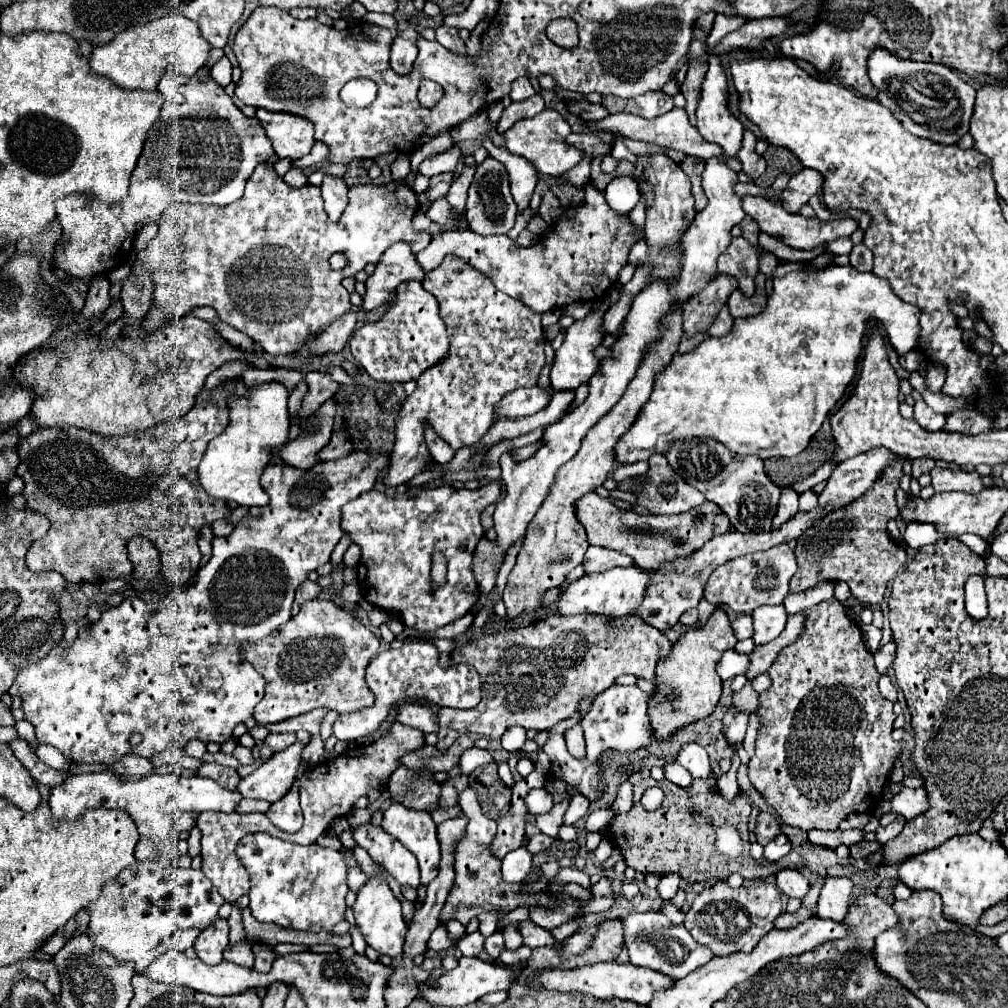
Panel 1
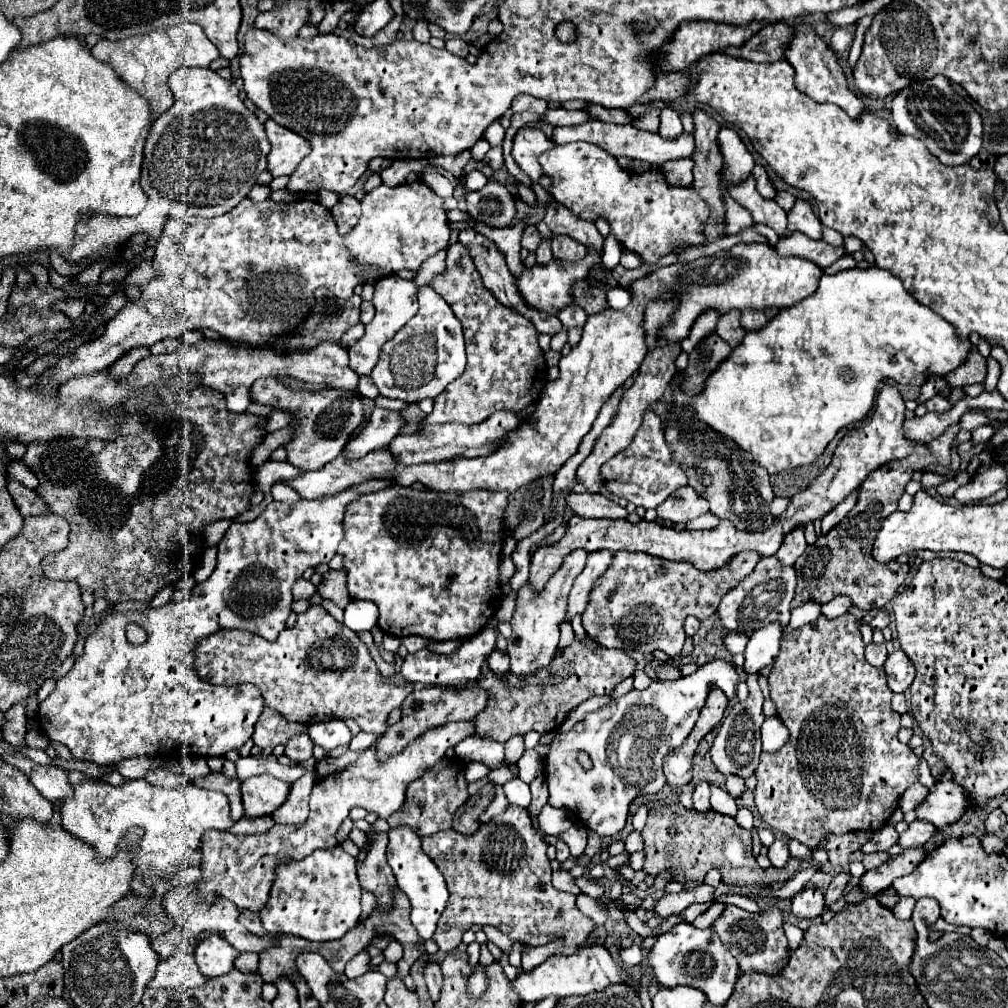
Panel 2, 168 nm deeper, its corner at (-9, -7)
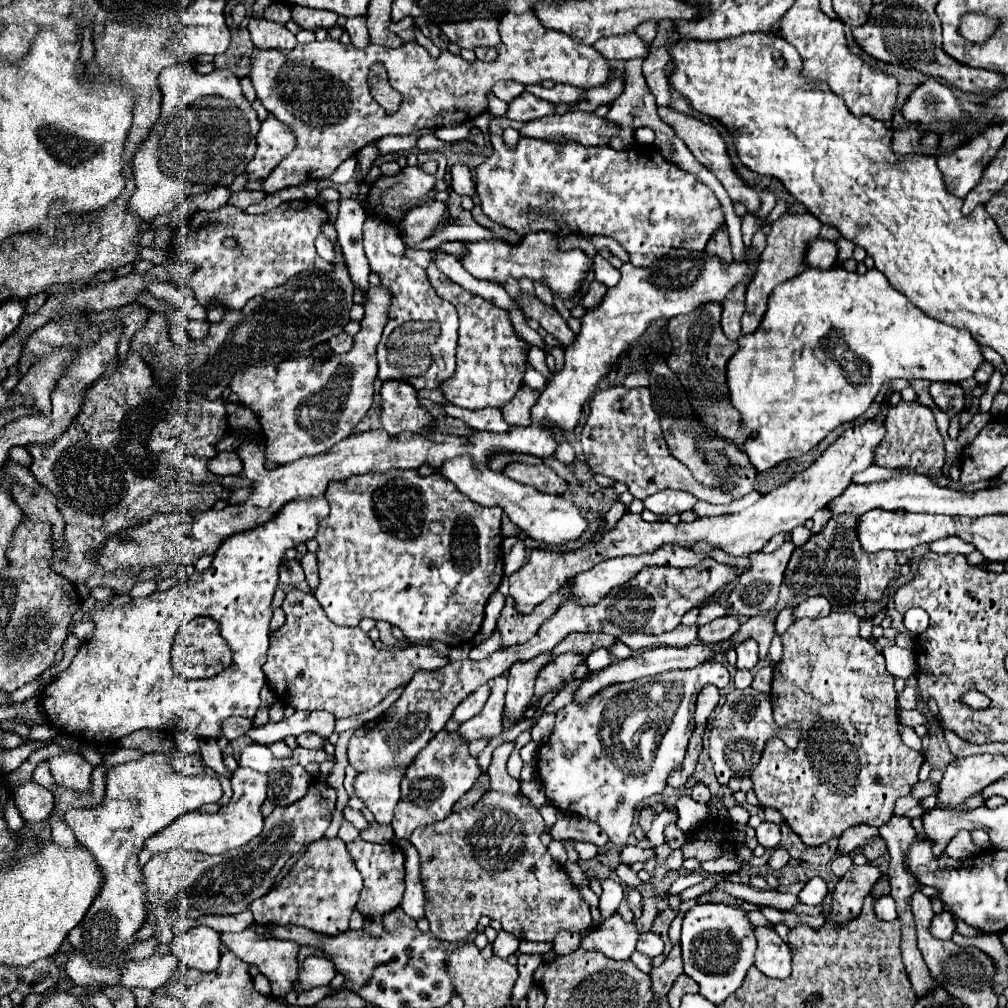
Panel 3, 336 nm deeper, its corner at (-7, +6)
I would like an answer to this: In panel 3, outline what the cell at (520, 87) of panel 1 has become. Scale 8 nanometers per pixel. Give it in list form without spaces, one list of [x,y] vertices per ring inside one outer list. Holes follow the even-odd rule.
[[[500,82],[500,84],[494,84],[494,86],[492,86],[492,92],[494,92],[494,96],[498,96],[500,100],[510,102],[510,100],[514,100],[516,96],[520,96],[520,94],[524,92],[524,84]]]

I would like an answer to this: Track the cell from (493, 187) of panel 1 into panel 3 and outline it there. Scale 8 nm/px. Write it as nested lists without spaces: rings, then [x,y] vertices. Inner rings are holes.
[[[454,164],[450,170],[452,178],[450,178],[450,188],[460,194],[460,196],[474,196],[476,192],[476,184],[472,180],[472,174],[468,170],[468,166],[464,164]]]

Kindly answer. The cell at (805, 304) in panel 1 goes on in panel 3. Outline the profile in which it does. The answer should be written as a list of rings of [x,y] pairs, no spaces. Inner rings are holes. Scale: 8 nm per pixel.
[[[808,268],[806,272],[802,272],[800,276],[788,280],[784,284],[780,284],[772,292],[772,296],[768,300],[768,312],[764,314],[760,328],[750,336],[742,336],[738,342],[740,342],[740,348],[728,362],[728,388],[730,388],[730,398],[732,398],[734,408],[742,414],[742,430],[748,434],[748,444],[744,444],[746,452],[750,456],[750,462],[760,472],[776,466],[782,460],[790,460],[790,458],[798,458],[798,456],[806,454],[828,432],[832,432],[834,428],[838,428],[844,422],[852,422],[858,416],[862,416],[870,408],[870,404],[874,402],[878,392],[884,388],[884,384],[888,384],[894,378],[930,380],[930,382],[934,382],[934,380],[938,380],[938,382],[962,382],[966,378],[972,378],[974,372],[978,370],[978,366],[984,362],[980,346],[968,330],[958,330],[954,326],[942,324],[942,322],[926,316],[924,312],[920,312],[920,308],[916,308],[904,294],[894,290],[890,286],[890,282],[886,280],[886,276],[882,272],[876,272],[876,268],[868,270],[866,274],[846,272],[844,268],[830,268],[830,270]]]

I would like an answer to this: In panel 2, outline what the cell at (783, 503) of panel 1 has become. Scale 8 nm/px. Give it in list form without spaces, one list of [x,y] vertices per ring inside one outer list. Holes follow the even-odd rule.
[[[802,527],[802,529],[794,529],[794,533],[786,533],[776,557],[784,565],[794,565],[794,561],[802,555],[804,549],[806,549],[806,539],[804,539],[804,527]]]

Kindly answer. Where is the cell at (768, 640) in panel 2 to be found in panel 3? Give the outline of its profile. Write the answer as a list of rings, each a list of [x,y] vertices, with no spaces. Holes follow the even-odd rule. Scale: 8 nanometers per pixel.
[[[748,638],[744,640],[738,648],[736,648],[736,654],[738,654],[738,662],[736,662],[736,668],[738,670],[752,670],[758,666],[758,644],[756,640]]]

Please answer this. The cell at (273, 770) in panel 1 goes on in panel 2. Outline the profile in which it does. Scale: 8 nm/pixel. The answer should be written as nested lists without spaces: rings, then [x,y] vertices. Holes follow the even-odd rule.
[[[258,775],[242,781],[244,813],[248,817],[270,815],[290,795],[290,783],[272,775]]]

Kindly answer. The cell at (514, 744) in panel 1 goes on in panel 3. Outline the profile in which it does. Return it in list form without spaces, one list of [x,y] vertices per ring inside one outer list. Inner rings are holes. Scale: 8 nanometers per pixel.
[[[506,742],[494,750],[492,764],[488,768],[490,790],[482,796],[480,802],[474,804],[474,808],[452,812],[440,822],[416,828],[410,836],[410,842],[416,846],[420,856],[420,880],[424,880],[424,890],[428,894],[428,908],[424,914],[430,922],[430,930],[440,940],[464,940],[476,928],[480,916],[498,920],[502,928],[514,934],[518,940],[532,942],[552,942],[560,930],[584,932],[584,928],[592,922],[586,900],[580,896],[566,870],[540,842],[540,836],[546,830],[540,812],[530,804],[526,796],[520,794],[518,780],[506,772],[506,762],[512,748],[514,742]]]

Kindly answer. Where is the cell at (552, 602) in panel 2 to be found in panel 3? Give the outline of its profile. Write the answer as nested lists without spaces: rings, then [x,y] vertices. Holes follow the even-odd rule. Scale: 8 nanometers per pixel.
[[[540,654],[528,662],[518,662],[508,670],[504,716],[512,720],[512,724],[526,718],[526,710],[534,696],[534,680],[548,660],[550,660],[550,654]]]

